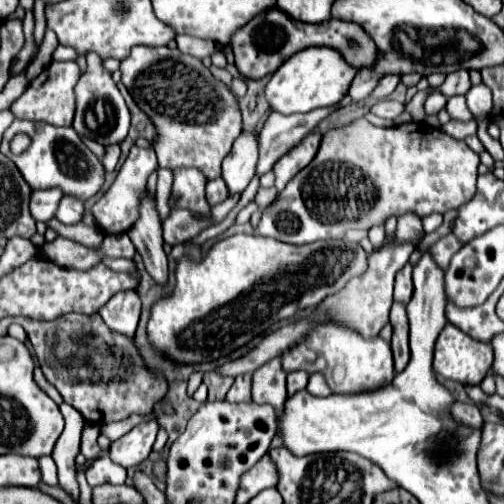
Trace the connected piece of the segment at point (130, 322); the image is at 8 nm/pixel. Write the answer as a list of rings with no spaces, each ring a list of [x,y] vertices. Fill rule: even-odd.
[[[136,289],[120,291],[98,313],[112,331],[132,337],[140,319],[140,297]]]

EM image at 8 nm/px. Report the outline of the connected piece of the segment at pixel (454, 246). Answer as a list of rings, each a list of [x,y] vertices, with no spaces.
[[[450,233],[450,235],[442,237],[436,245],[432,245],[430,251],[432,251],[434,261],[436,261],[442,269],[446,269],[448,263],[450,263],[450,259],[452,259],[452,255],[454,255],[460,247],[462,247],[462,243],[460,243],[460,241]]]

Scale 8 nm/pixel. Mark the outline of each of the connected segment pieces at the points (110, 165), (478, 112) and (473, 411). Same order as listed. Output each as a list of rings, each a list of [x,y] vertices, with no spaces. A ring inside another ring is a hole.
[[[116,145],[116,147],[106,147],[104,159],[102,159],[106,173],[112,173],[112,171],[114,171],[114,167],[116,167],[116,163],[118,163],[118,157],[120,157],[120,145]]]
[[[484,83],[472,85],[472,89],[466,93],[466,101],[468,101],[468,109],[472,111],[474,117],[486,119],[490,115],[492,93],[490,93],[490,89]]]
[[[456,401],[456,403],[452,403],[452,415],[456,415],[456,421],[464,423],[466,427],[468,425],[472,429],[480,429],[482,427],[482,415],[480,415],[478,405]]]

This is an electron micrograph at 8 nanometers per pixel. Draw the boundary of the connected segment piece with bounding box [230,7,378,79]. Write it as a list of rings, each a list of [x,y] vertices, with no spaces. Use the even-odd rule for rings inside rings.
[[[276,7],[272,11],[262,11],[260,15],[256,15],[256,19],[250,19],[230,39],[230,47],[236,57],[236,67],[248,79],[260,79],[268,73],[274,73],[294,53],[312,45],[328,45],[338,49],[344,55],[344,59],[356,69],[370,67],[378,55],[376,45],[372,43],[368,33],[356,23],[340,19],[330,19],[328,23],[300,23],[294,21],[290,15],[284,15],[284,11]]]

